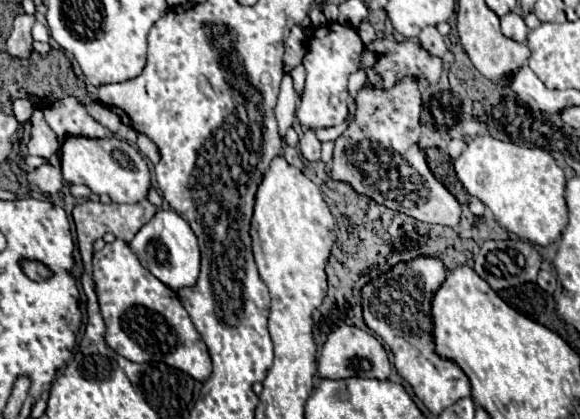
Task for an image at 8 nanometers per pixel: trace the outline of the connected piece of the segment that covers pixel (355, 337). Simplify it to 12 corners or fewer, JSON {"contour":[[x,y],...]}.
{"contour":[[344,323],[327,337],[321,377],[389,379],[371,333]]}

